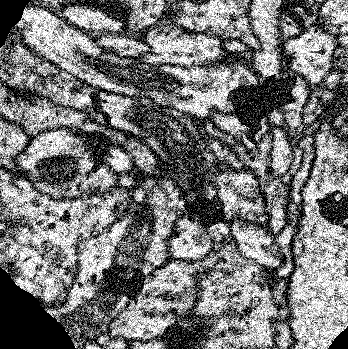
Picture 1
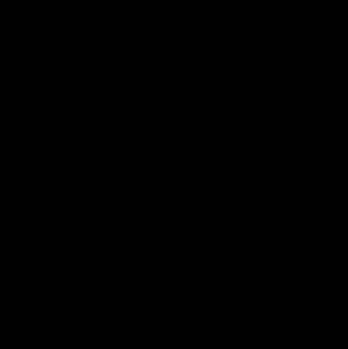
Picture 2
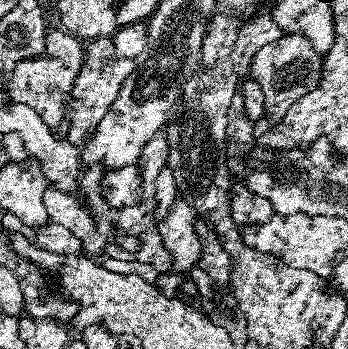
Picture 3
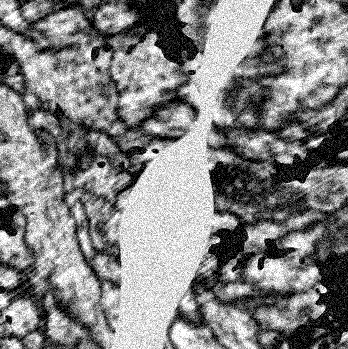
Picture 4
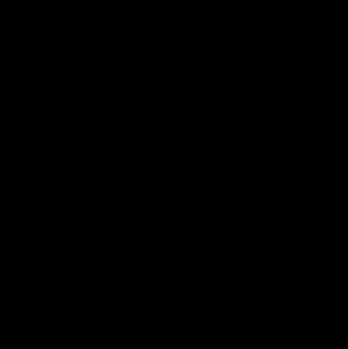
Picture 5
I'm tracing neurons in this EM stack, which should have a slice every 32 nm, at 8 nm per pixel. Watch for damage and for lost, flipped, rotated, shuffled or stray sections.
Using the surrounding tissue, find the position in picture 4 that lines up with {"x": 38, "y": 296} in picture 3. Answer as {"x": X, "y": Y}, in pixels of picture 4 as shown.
{"x": 64, "y": 328}

